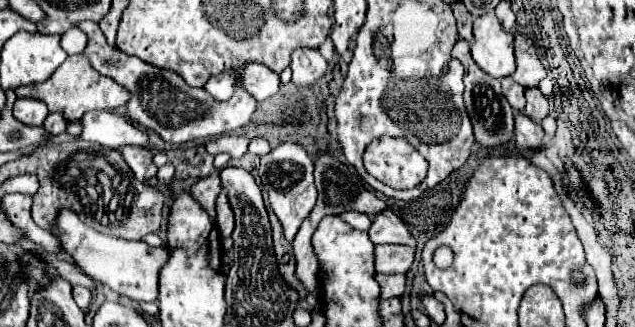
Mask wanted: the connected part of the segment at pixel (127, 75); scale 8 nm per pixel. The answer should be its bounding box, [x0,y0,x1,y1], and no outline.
[79,22,255,144]

